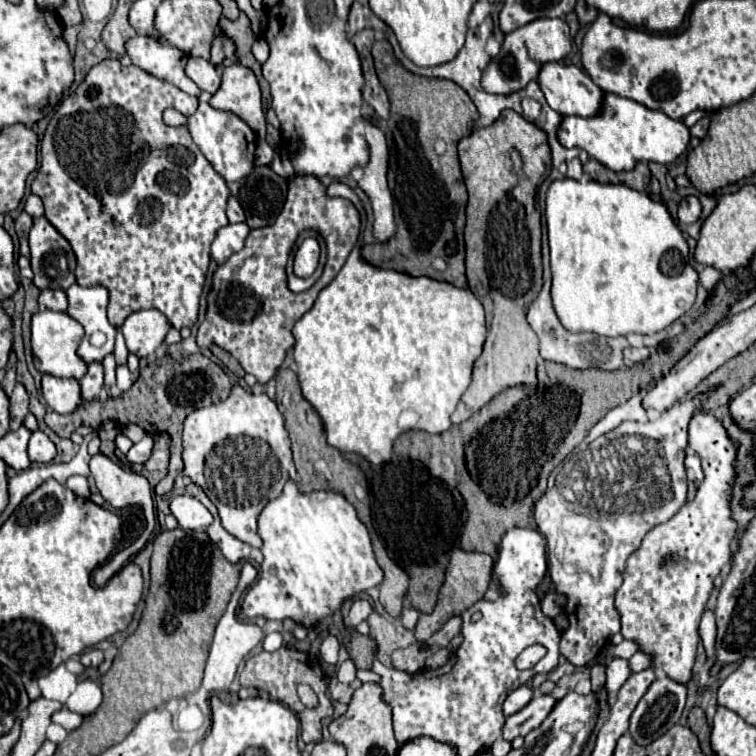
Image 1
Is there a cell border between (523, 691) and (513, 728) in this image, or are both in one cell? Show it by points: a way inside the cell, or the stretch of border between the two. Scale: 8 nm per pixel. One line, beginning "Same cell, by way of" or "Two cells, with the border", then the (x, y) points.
Two cells, with the border (506, 717), (510, 717), (523, 709), (523, 707), (526, 707), (536, 692)

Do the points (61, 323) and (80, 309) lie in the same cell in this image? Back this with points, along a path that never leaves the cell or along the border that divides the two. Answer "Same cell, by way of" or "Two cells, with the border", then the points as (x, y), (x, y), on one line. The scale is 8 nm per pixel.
Two cells, with the border (66, 312), (84, 327), (84, 337), (80, 342), (77, 353), (88, 364)

